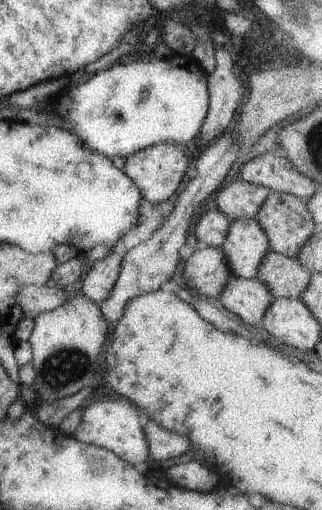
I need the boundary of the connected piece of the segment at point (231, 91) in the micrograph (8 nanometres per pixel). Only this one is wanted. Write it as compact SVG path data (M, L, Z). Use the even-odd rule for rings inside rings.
M213 42L212 50L216 66L214 72L207 76L207 114L197 134L202 143L226 130L230 120L234 118L234 110L242 104L247 90L243 78L236 78L232 74L232 59L228 51Z

